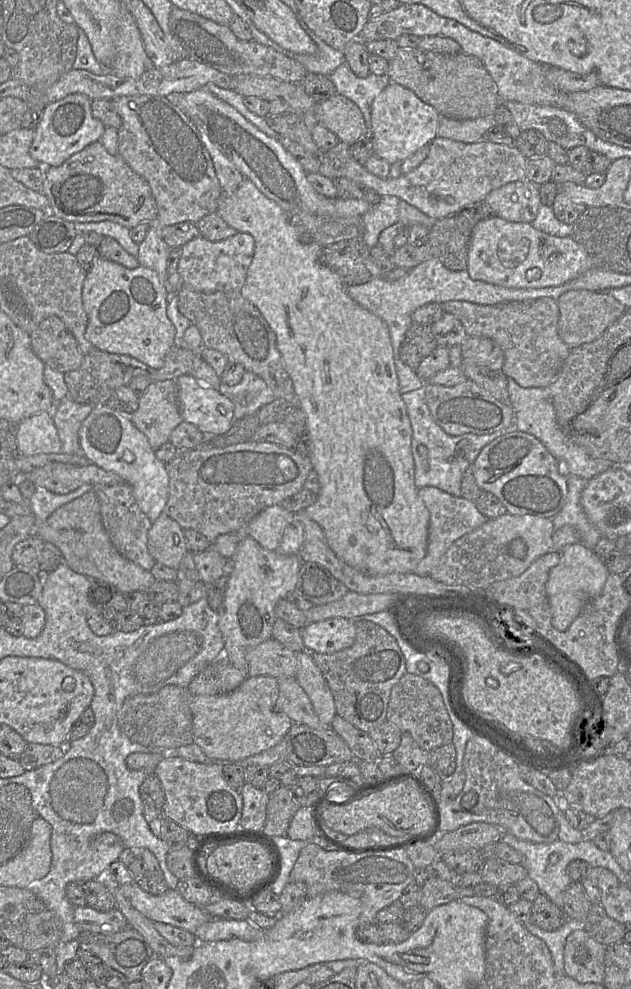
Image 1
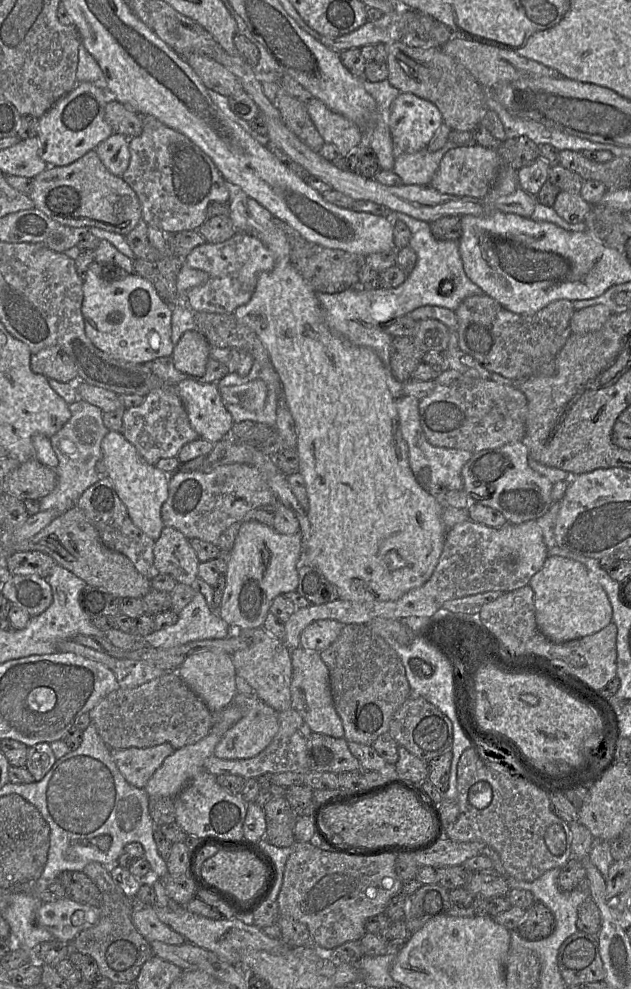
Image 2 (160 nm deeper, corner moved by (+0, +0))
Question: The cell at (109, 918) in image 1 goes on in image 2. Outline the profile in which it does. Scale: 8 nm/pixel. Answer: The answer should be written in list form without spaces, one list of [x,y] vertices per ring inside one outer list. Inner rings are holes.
[[[68,897],[40,905],[36,913],[39,926],[52,934],[54,940],[72,943],[85,929],[94,926],[100,918],[98,906],[83,905]]]

